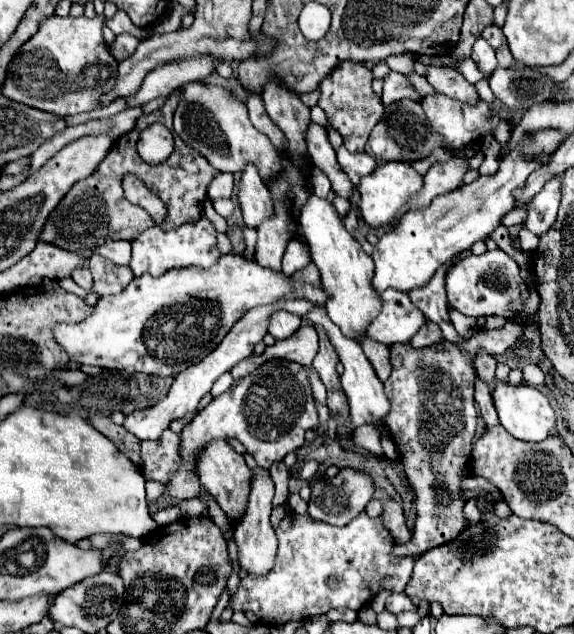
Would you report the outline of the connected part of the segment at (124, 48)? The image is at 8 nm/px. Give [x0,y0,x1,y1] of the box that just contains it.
[107,33,139,61]

